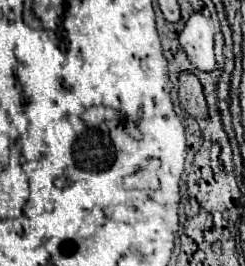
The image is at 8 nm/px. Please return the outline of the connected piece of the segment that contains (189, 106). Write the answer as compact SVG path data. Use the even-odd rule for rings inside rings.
M181 73L179 75L179 103L181 109L187 111L191 117L207 119L207 103L203 97L203 87L199 79L193 73Z

